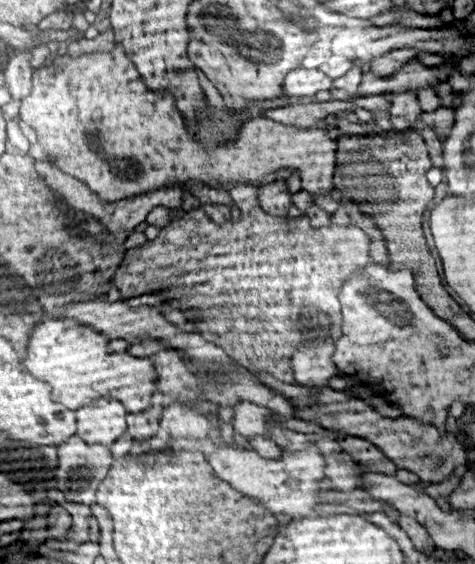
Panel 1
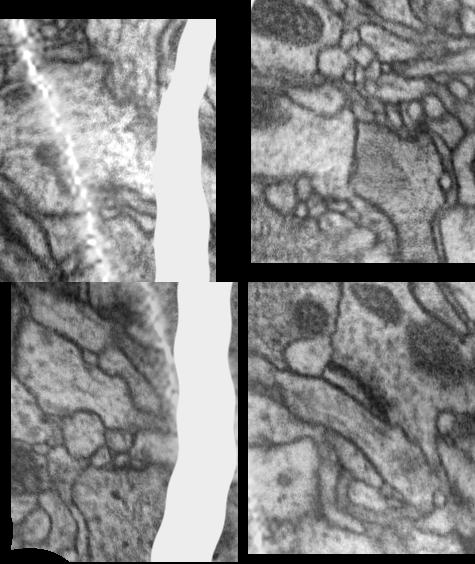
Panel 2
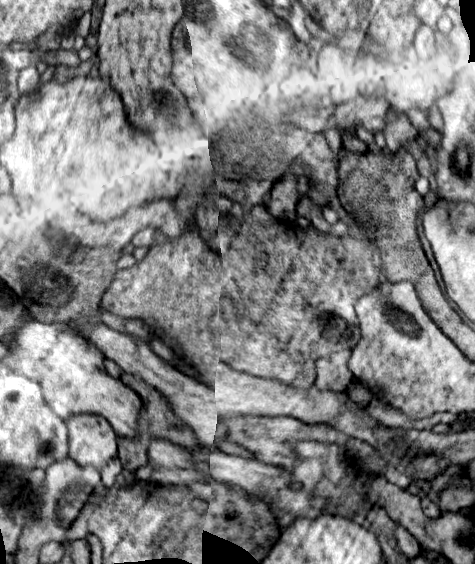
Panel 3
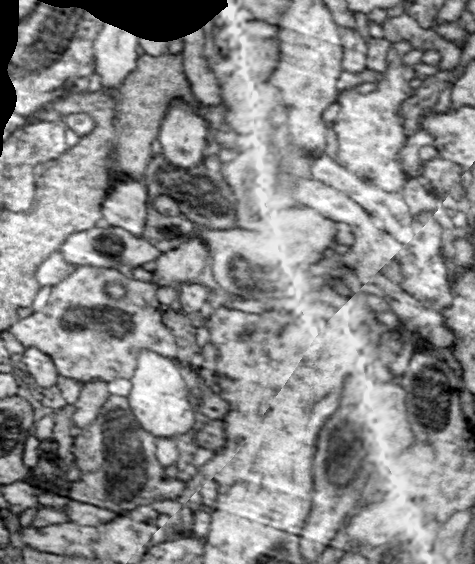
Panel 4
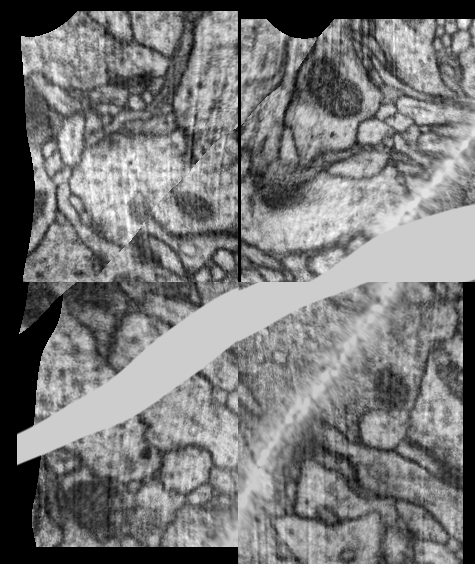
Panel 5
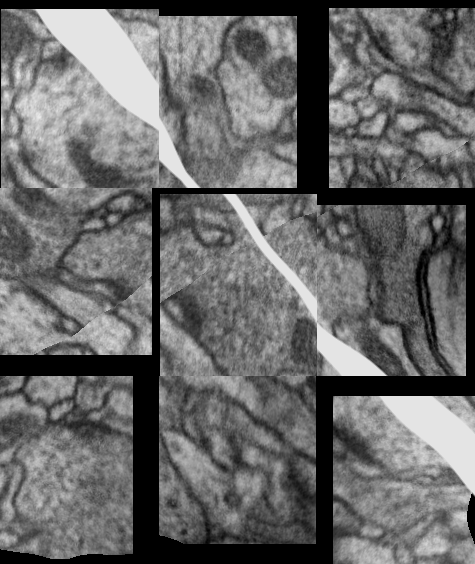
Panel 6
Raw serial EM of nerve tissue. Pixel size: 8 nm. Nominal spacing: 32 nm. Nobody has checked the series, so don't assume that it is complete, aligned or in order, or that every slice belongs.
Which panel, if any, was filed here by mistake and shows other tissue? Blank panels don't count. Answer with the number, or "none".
4

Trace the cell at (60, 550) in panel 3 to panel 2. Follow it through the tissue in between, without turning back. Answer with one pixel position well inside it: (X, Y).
(35, 529)

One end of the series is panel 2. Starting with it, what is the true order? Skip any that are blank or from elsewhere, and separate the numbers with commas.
2, 5, 1, 6, 3

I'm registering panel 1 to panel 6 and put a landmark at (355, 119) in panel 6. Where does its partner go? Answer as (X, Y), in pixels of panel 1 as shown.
(324, 85)

